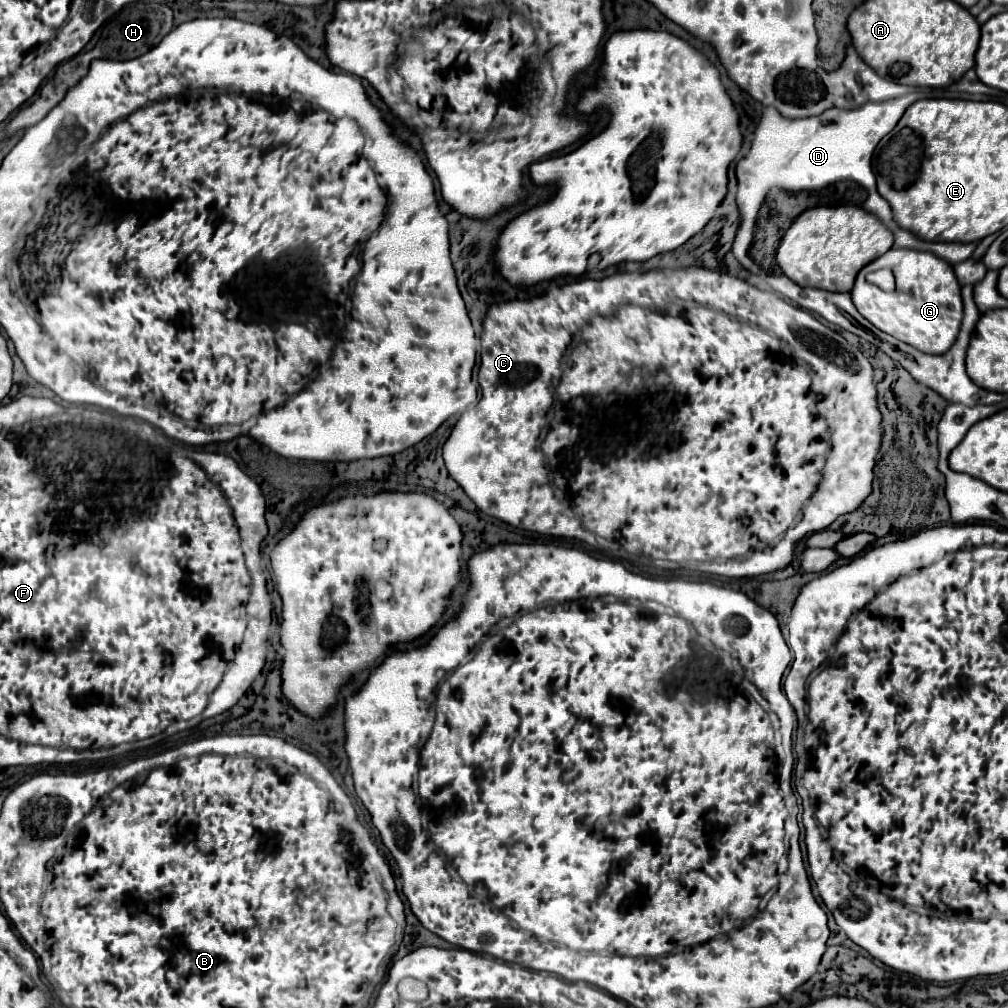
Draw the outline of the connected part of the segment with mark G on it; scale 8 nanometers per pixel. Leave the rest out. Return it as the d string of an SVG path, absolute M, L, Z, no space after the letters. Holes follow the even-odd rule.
M889 249L885 255L865 265L865 271L859 271L851 297L857 311L867 321L871 321L881 331L897 337L903 343L909 343L911 347L923 353L933 353L933 355L945 353L959 335L959 327L963 319L959 281L953 275L953 267L947 261L927 251ZM883 267L893 269L897 283L897 289L893 293L885 293L879 287L873 287L865 281L867 273Z

